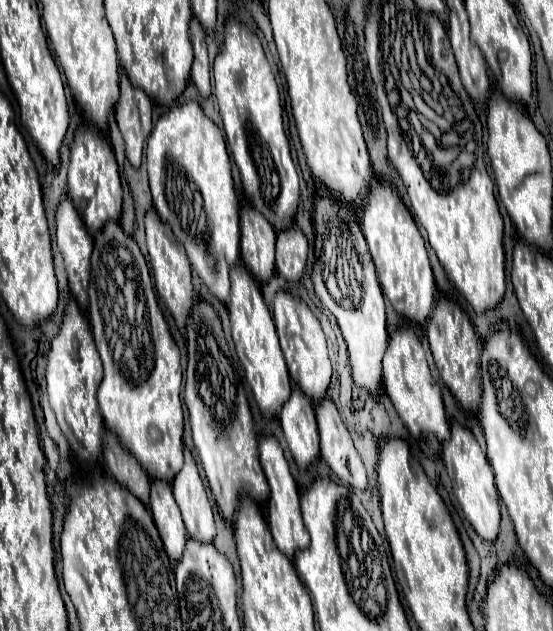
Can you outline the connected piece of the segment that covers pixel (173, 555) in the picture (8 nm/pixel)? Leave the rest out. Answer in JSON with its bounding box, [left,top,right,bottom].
[150,480,188,562]

